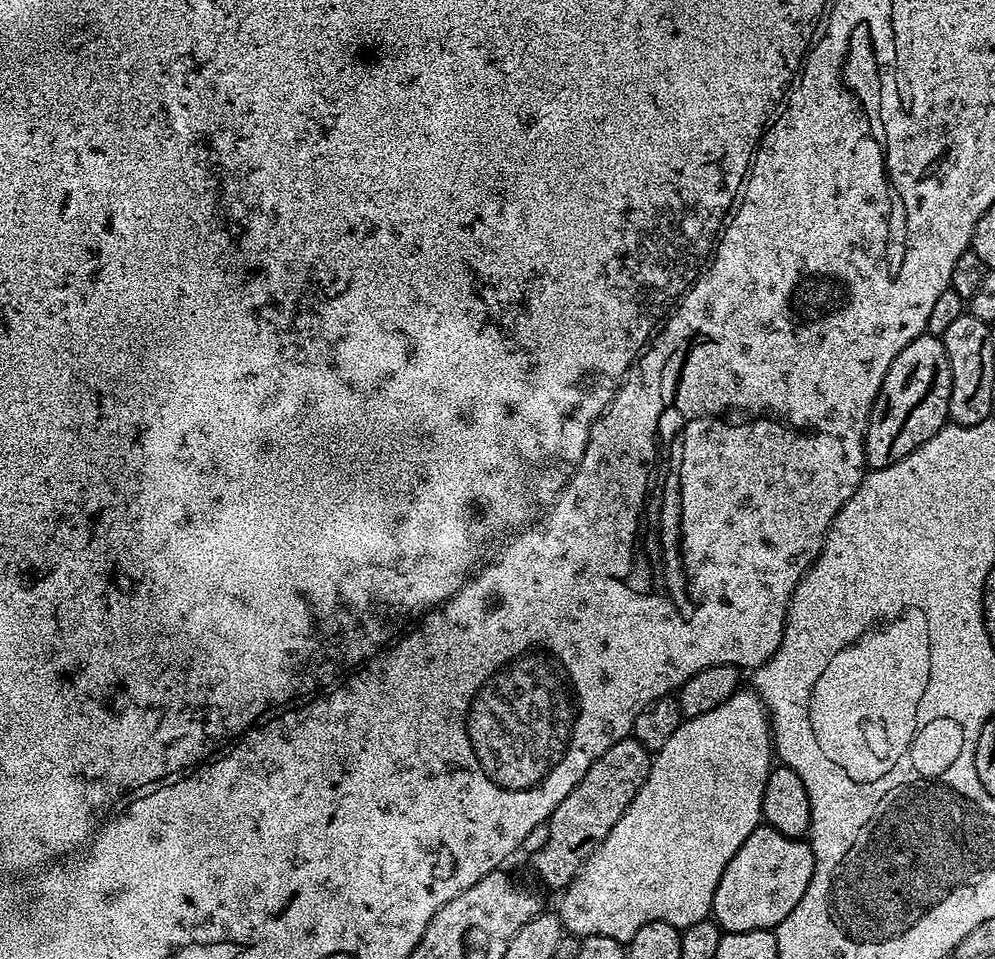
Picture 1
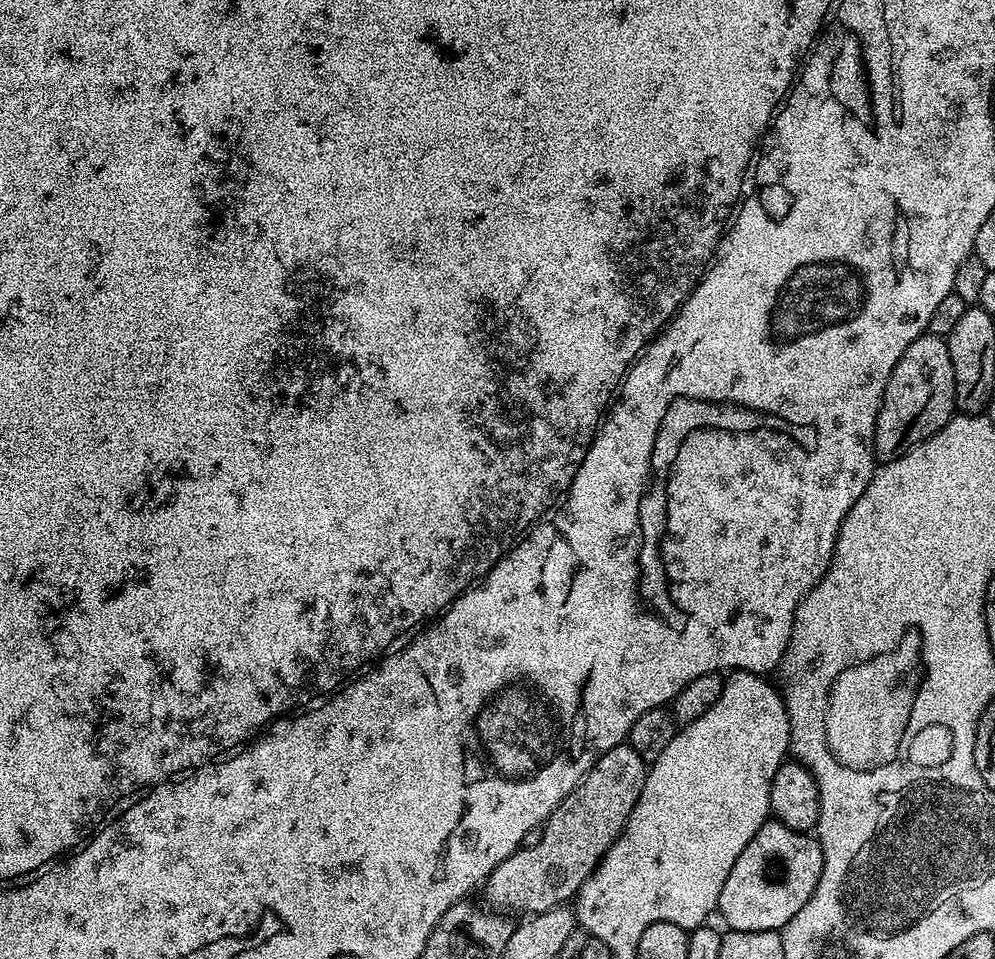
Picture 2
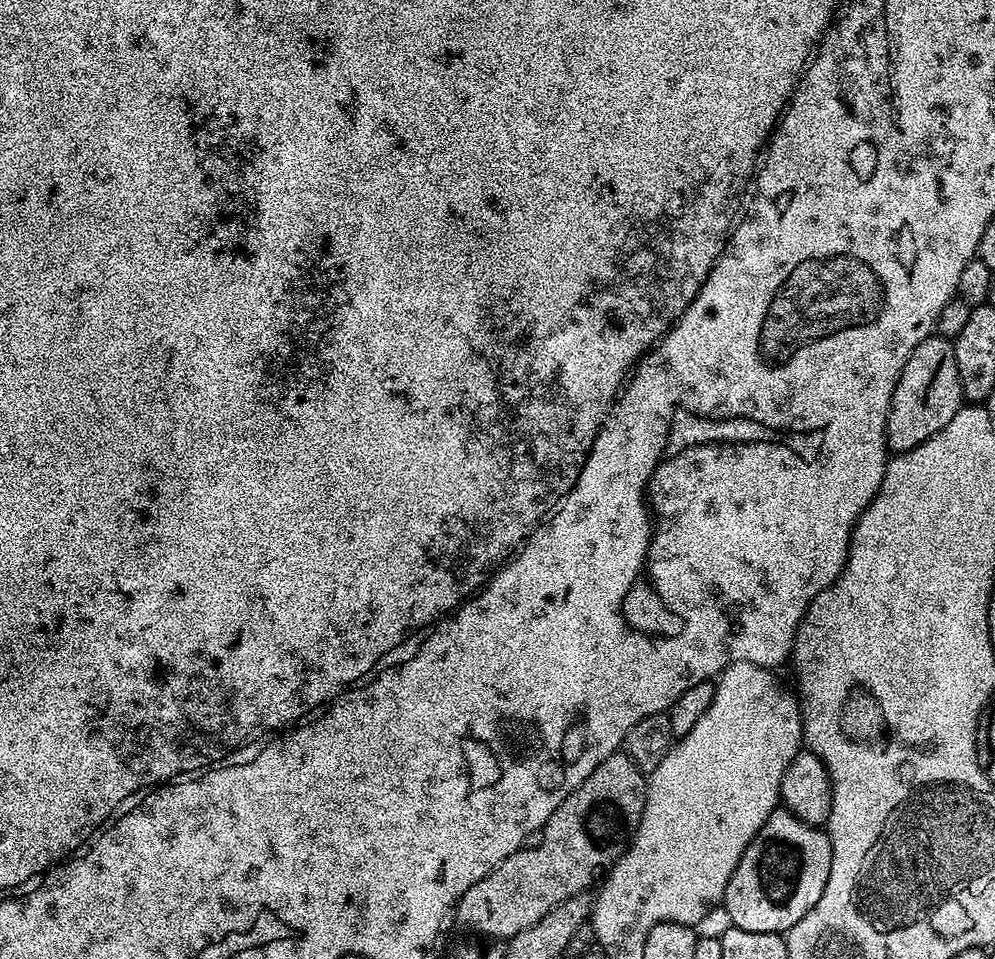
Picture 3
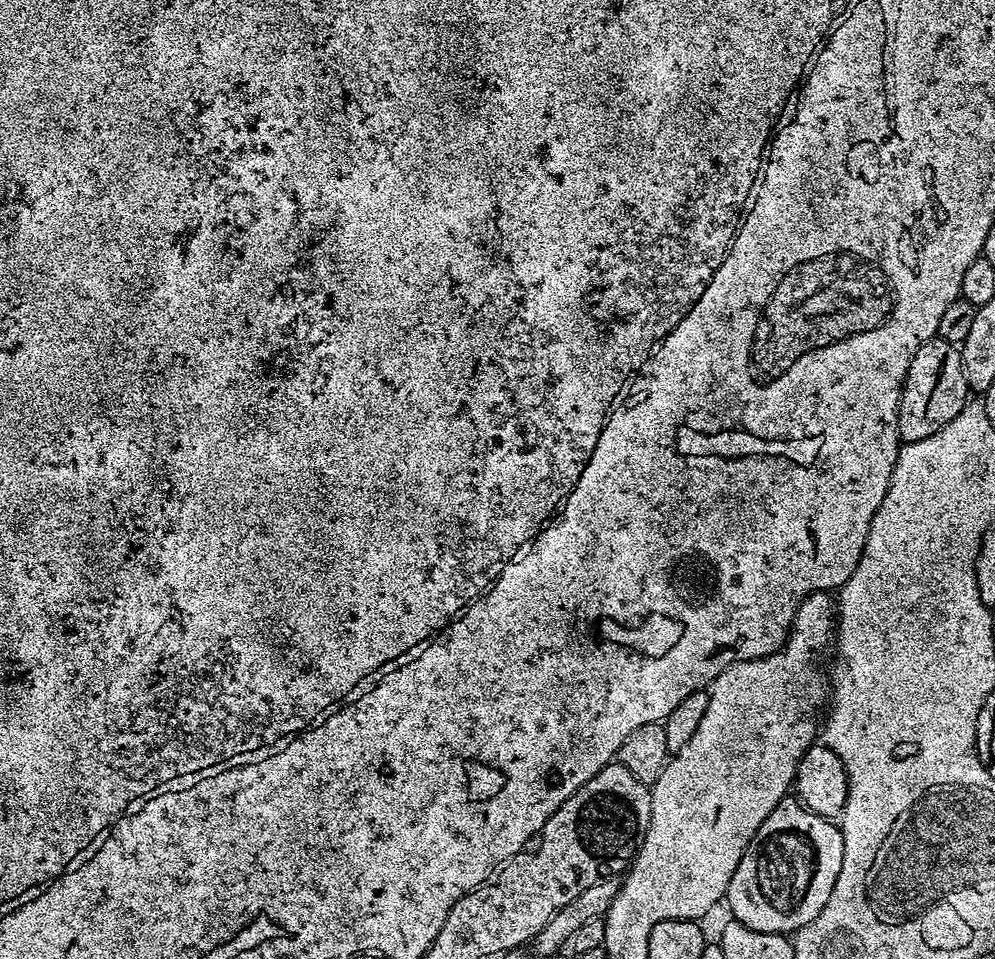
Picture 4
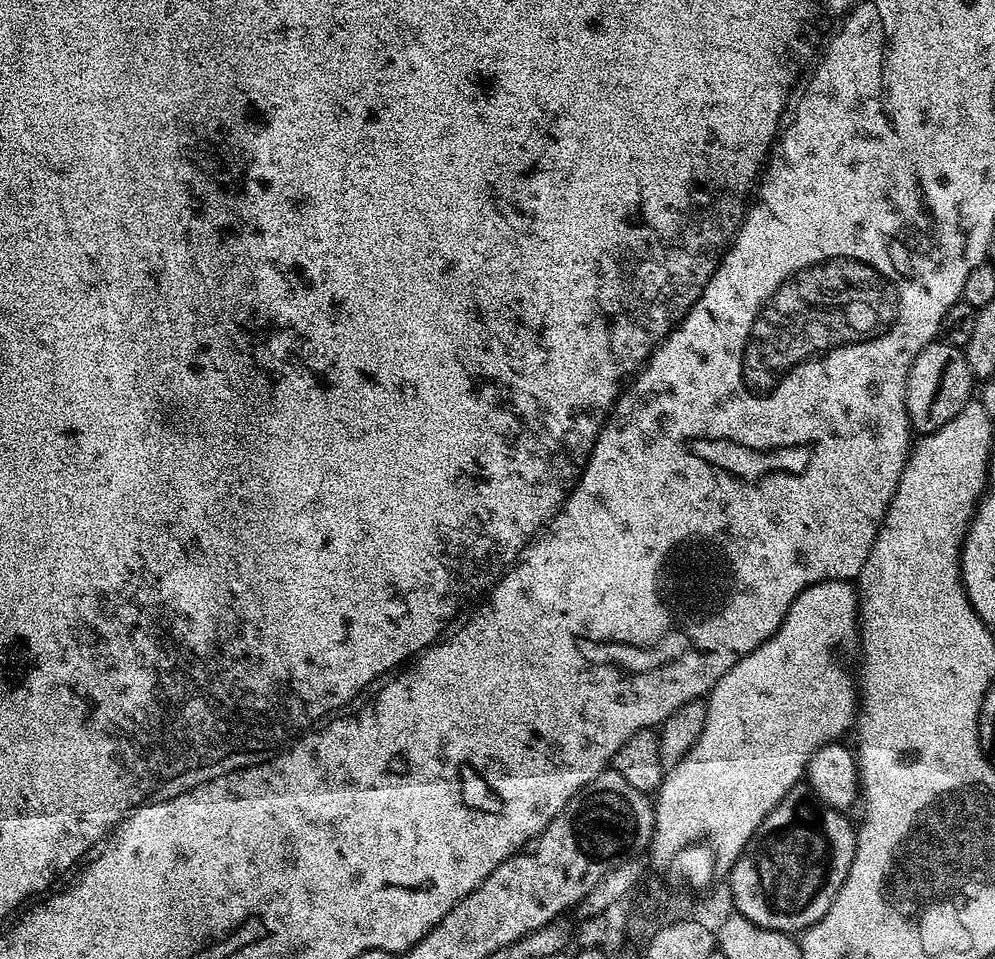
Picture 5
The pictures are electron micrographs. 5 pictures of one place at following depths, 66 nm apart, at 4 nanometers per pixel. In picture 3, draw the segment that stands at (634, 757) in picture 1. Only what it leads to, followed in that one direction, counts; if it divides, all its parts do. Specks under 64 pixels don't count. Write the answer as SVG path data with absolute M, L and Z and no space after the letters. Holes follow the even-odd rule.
M623 751L616 752L606 762L602 762L592 771L590 778L586 778L568 795L550 814L550 818L542 829L542 842L534 846L534 850L521 848L519 852L510 854L506 862L502 862L482 882L474 882L466 894L456 903L454 920L464 928L477 932L480 936L493 936L496 940L507 942L514 934L526 930L526 926L534 926L554 906L566 902L566 898L576 896L580 892L588 892L591 884L595 885L618 862L623 852L628 851L636 827L646 806L646 790L648 782L645 773L634 766L634 762Z

